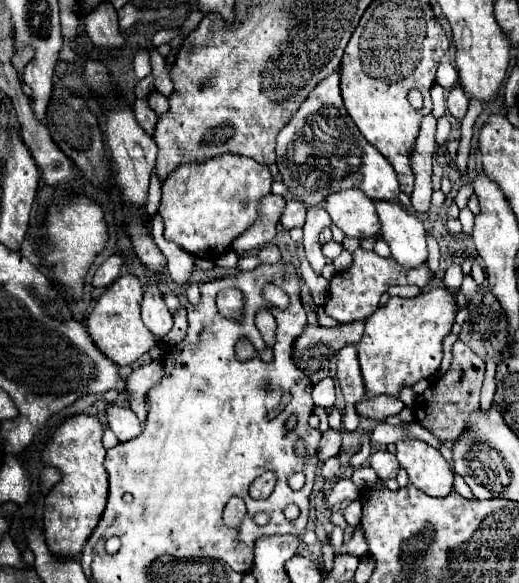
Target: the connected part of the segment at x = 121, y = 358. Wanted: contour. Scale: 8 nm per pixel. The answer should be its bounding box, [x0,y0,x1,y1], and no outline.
[86,276,156,366]

